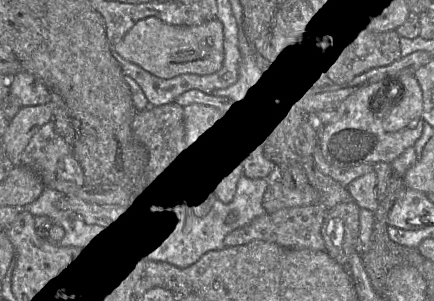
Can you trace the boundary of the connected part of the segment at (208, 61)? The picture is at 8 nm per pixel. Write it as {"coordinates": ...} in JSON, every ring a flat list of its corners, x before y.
{"coordinates":[[149,17,138,21,114,48,127,61,163,79,181,74,210,75,224,62,224,27,217,18,200,25,175,26]]}

